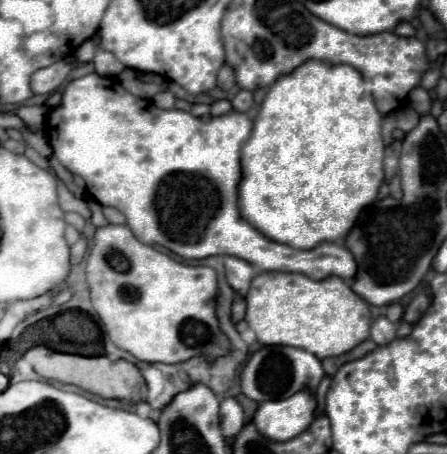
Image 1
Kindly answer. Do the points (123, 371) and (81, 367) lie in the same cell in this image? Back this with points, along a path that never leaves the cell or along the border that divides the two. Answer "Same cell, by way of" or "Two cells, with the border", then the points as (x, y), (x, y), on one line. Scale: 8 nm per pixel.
Same cell, by way of (102, 368)

